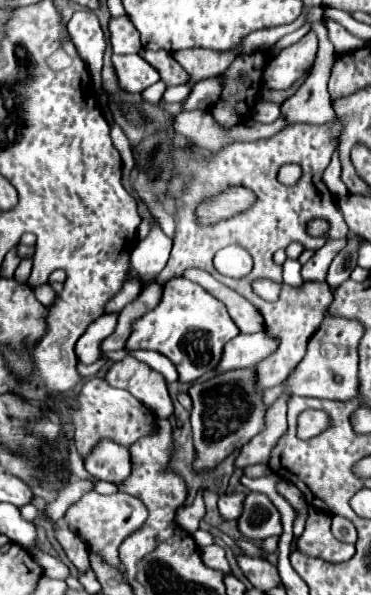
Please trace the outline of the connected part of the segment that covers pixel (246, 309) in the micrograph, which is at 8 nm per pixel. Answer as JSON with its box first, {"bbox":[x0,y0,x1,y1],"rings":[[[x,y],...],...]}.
{"bbox":[189,268,263,334],"rings":[[[197,268],[189,270],[189,280],[199,282],[209,294],[213,294],[217,300],[221,300],[227,306],[231,320],[237,324],[237,328],[243,334],[263,330],[263,318],[261,318],[259,310],[253,304],[249,304],[249,300],[243,298],[239,292],[221,284],[211,274],[207,274],[205,270],[197,270]]]}

